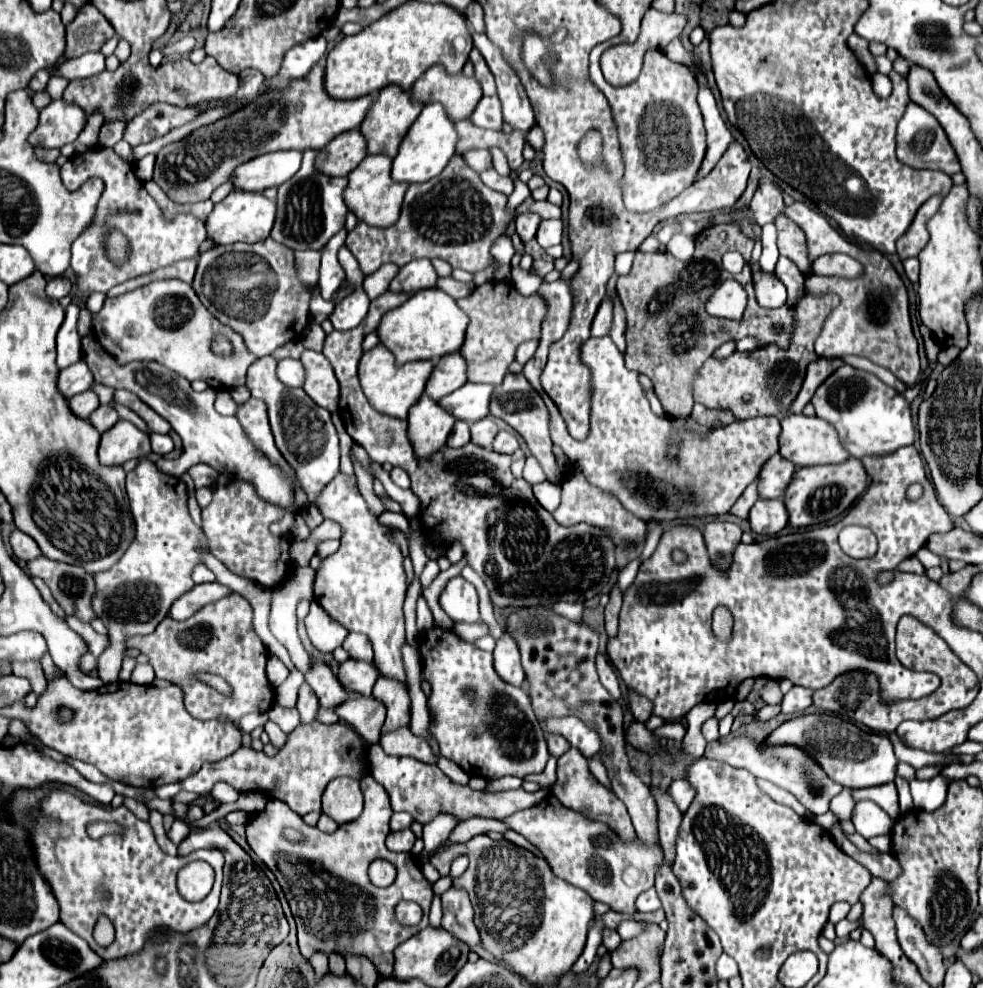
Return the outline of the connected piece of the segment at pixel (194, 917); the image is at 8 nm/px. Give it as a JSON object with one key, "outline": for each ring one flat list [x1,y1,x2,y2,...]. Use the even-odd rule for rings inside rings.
{"outline":[[53,791,45,797,41,817,31,833,35,833,35,849,39,849,39,867,43,869,43,875,51,879,51,889,59,901,61,923,83,937,105,961,137,955,149,941,161,943,169,929,171,933,189,933,205,925,217,911,223,879,223,857,219,851,207,849,207,863,217,869,215,887,201,901,201,905,193,905,179,897,175,887,179,867,189,863,191,857,165,855,155,843,151,825,137,819,127,807,105,809,83,803,65,791],[95,821,117,823,123,831,91,839,87,835,87,825],[101,887,109,889,109,899,103,899,99,891],[101,913,105,913,115,927,115,941,109,947,99,947,93,939,93,927]]}

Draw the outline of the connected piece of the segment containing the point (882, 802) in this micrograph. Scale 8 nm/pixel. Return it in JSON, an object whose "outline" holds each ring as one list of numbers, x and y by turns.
{"outline":[[887,783,887,785,879,785,879,787,867,787,867,789,855,789,853,793,855,801,875,801,891,819,897,819,901,815,899,811,899,803,897,803,897,789,895,783]]}

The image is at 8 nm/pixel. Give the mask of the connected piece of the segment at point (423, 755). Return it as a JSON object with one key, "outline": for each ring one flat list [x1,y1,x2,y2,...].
{"outline":[[399,727,395,731,381,735,379,743,385,749,385,753,389,753,389,755,409,755,423,763,435,763,435,755,433,755,431,747,405,727]]}

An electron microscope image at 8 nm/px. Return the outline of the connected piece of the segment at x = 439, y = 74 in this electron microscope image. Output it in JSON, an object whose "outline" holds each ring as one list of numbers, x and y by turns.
{"outline":[[433,65,423,77,419,77,411,95,423,103,443,103,453,121,467,119,483,97,481,85,475,77,467,77,463,73,451,75,443,65]]}

